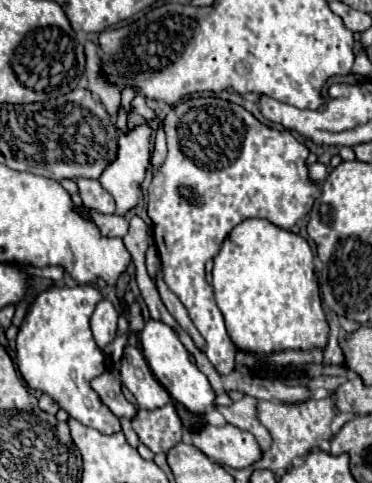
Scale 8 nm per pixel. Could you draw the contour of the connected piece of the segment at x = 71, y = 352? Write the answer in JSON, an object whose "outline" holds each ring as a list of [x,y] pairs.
{"outline":[[[80,284],[74,288],[52,286],[38,294],[20,326],[16,358],[18,370],[30,388],[52,396],[70,418],[84,426],[96,428],[102,434],[116,434],[120,432],[120,420],[106,404],[102,404],[100,396],[90,386],[90,382],[106,370],[106,356],[96,346],[90,330],[90,316],[102,298],[100,290],[92,284]]]}

